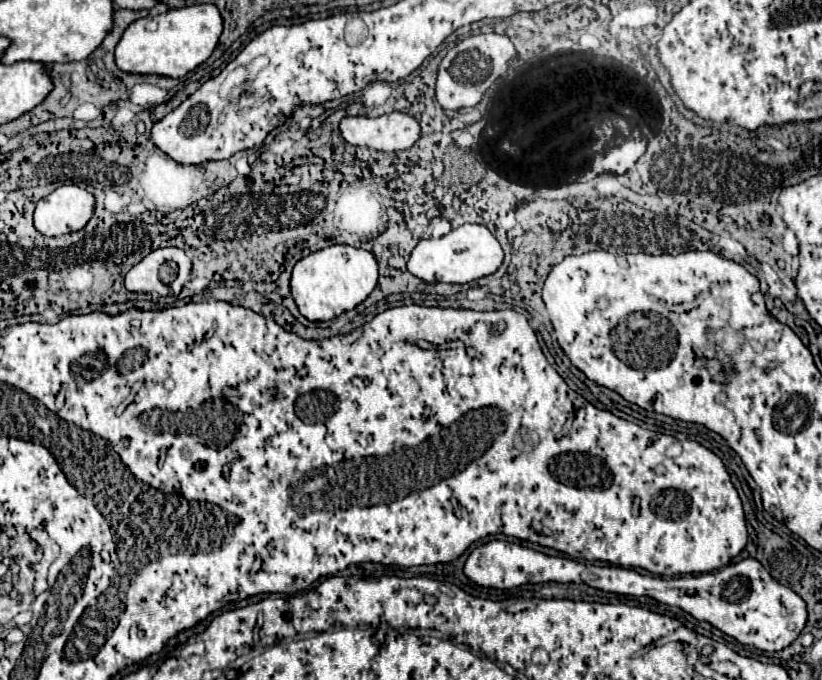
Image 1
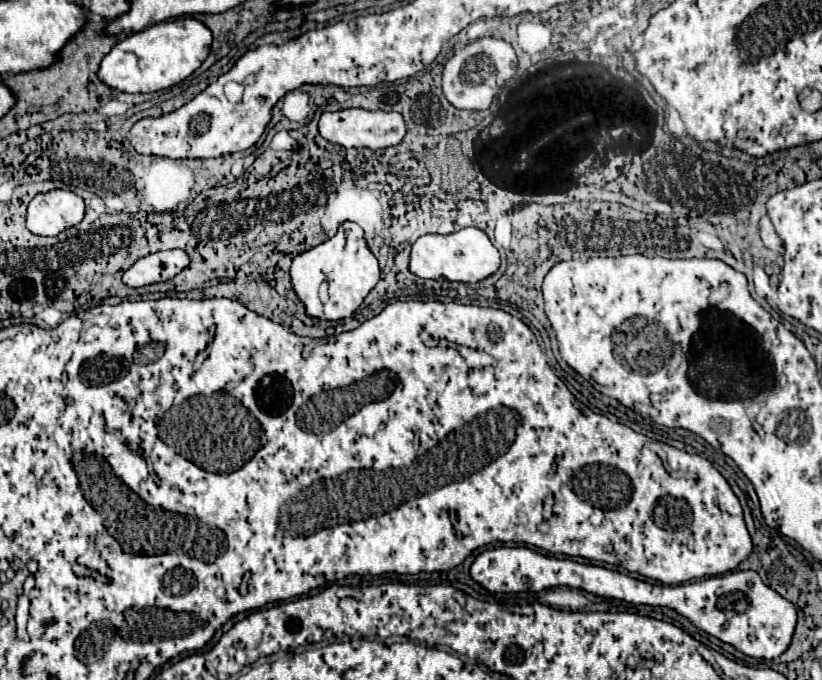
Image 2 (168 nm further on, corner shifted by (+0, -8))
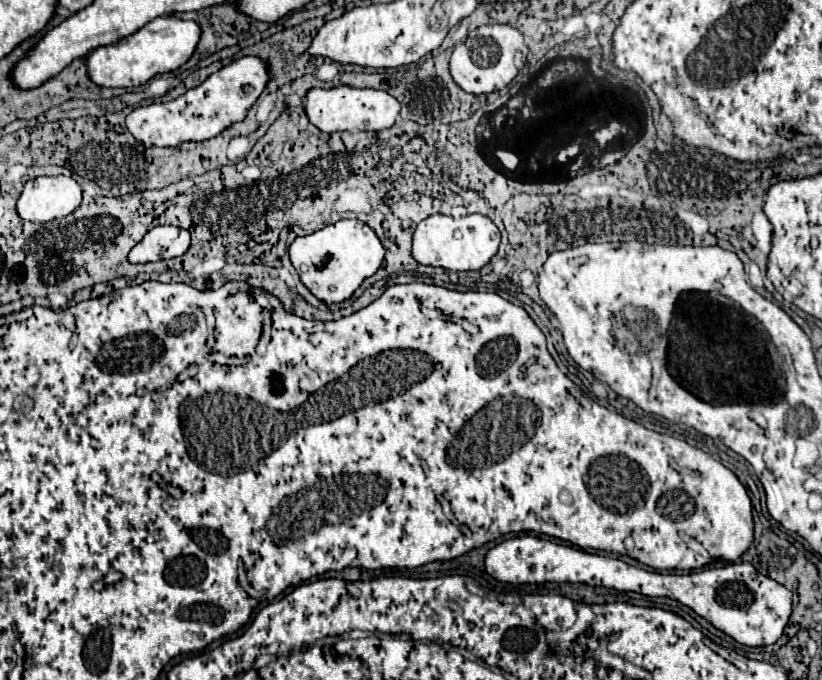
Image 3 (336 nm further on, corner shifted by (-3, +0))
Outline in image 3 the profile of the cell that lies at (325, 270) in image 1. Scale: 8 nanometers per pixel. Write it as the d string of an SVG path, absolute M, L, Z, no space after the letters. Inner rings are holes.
M339 220L309 236L297 238L289 246L291 264L309 292L325 304L339 304L353 296L363 280L371 278L381 262L385 248L377 234L359 220Z

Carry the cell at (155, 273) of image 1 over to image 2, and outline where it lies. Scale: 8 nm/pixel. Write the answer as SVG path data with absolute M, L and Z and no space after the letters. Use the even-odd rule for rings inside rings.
M180 248L154 252L154 254L148 254L148 256L136 260L124 272L124 284L138 288L138 286L146 286L146 284L152 284L152 282L170 280L180 270L184 270L188 264L190 264L190 258Z

